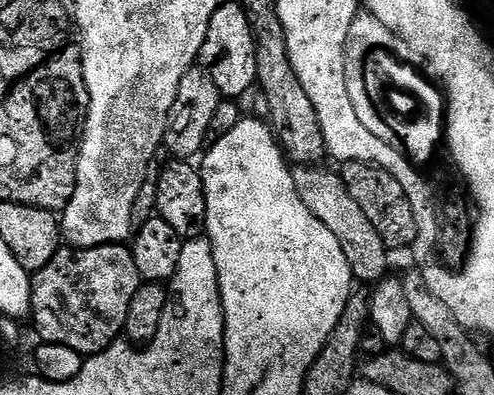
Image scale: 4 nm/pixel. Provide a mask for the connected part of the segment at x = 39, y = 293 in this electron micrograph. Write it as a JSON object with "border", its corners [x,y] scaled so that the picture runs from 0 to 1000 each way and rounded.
{"border":[[[261,620],[196,623],[176,633],[121,628],[113,648],[89,668],[89,678],[67,686],[61,706],[59,803],[69,805],[69,835],[87,868],[130,873],[168,901],[200,896],[249,853],[267,749],[275,749],[287,716],[269,630]]]}

